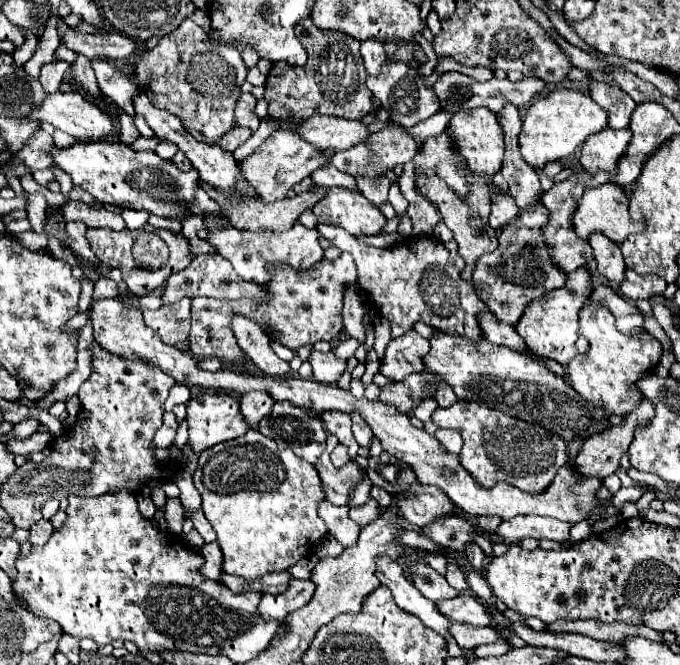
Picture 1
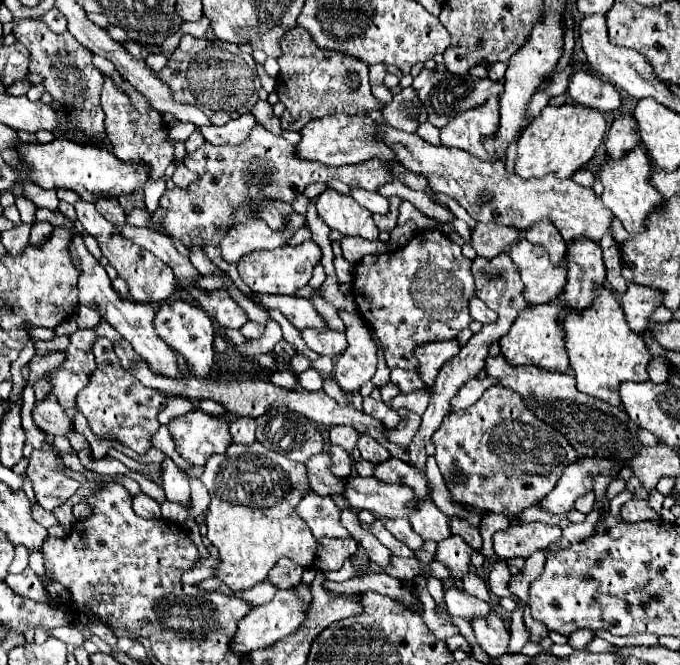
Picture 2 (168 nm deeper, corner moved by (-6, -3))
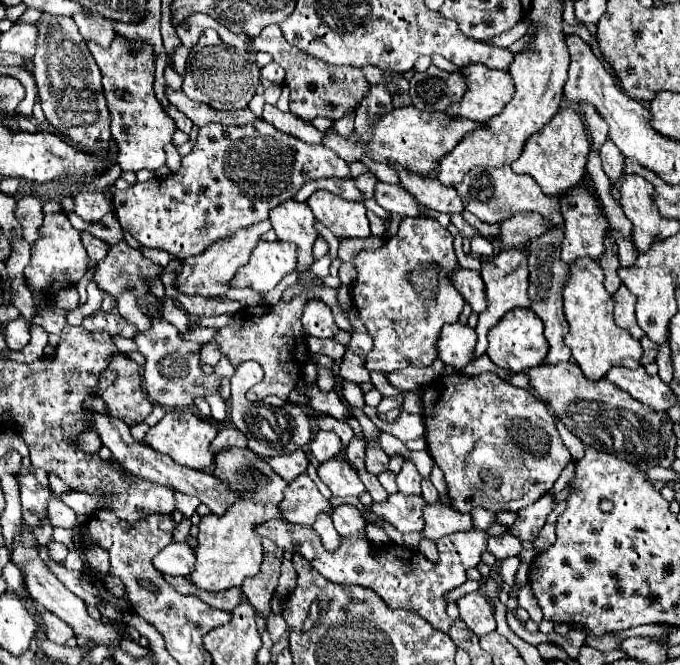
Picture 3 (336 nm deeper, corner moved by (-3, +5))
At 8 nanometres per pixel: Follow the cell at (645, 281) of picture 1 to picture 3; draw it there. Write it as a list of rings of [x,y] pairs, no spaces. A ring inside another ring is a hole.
[[[621,285],[613,297],[615,297],[615,323],[617,323],[617,327],[629,331],[635,339],[643,337],[643,331],[635,321],[637,299],[633,297],[633,293],[625,285]]]

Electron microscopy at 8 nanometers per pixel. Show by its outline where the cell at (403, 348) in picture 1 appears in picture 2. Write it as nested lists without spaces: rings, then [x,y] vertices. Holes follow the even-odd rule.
[[[458,339],[434,341],[416,349],[416,359],[420,361],[420,375],[424,377],[424,383],[428,387],[434,385],[442,365],[446,365],[456,353],[460,353],[460,349],[462,345],[458,343]]]

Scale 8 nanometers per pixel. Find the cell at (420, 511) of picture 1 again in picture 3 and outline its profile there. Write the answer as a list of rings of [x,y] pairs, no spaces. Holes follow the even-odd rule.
[[[341,457],[331,459],[327,463],[321,463],[317,473],[319,473],[321,481],[331,489],[333,495],[359,497],[359,495],[363,495],[367,491],[363,481],[357,477],[357,471]]]

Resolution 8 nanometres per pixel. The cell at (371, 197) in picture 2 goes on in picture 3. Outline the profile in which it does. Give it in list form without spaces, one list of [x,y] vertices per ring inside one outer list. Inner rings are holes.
[[[377,181],[373,199],[389,213],[401,213],[405,217],[417,217],[417,199],[409,191],[405,191],[399,185],[387,185],[383,181]]]

